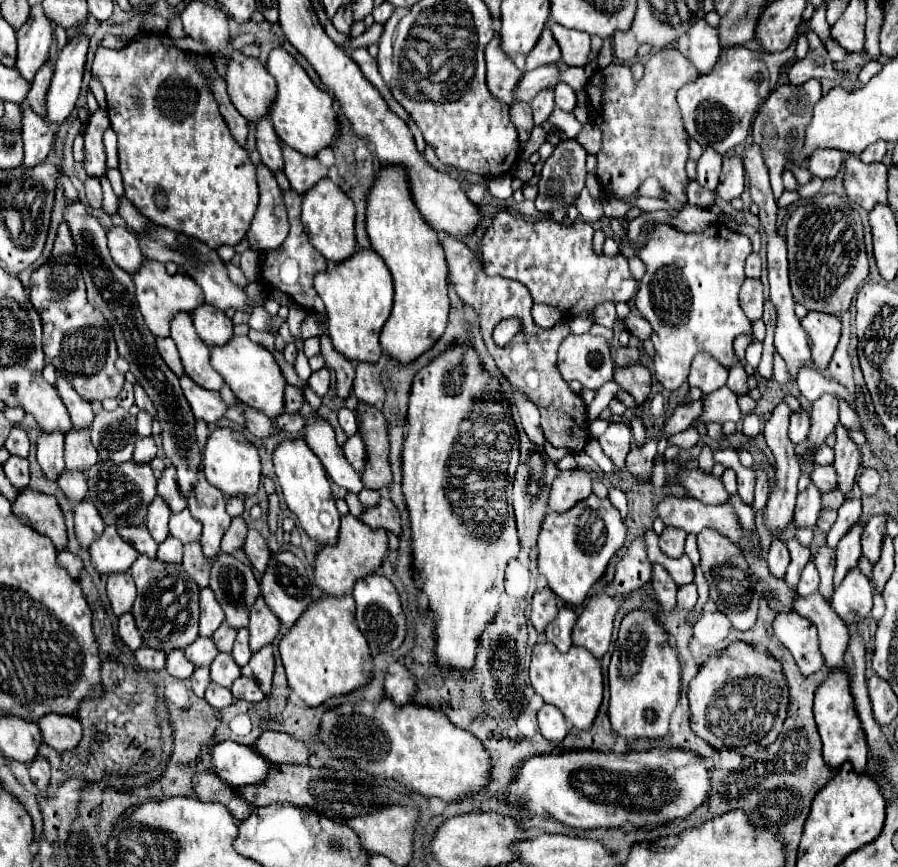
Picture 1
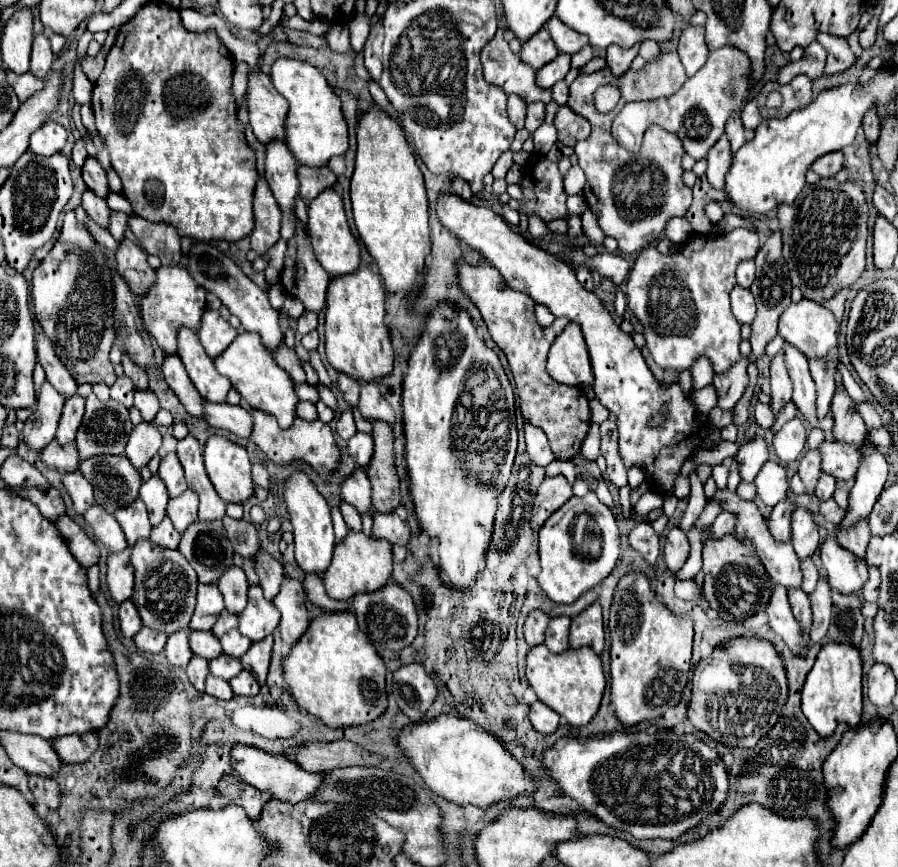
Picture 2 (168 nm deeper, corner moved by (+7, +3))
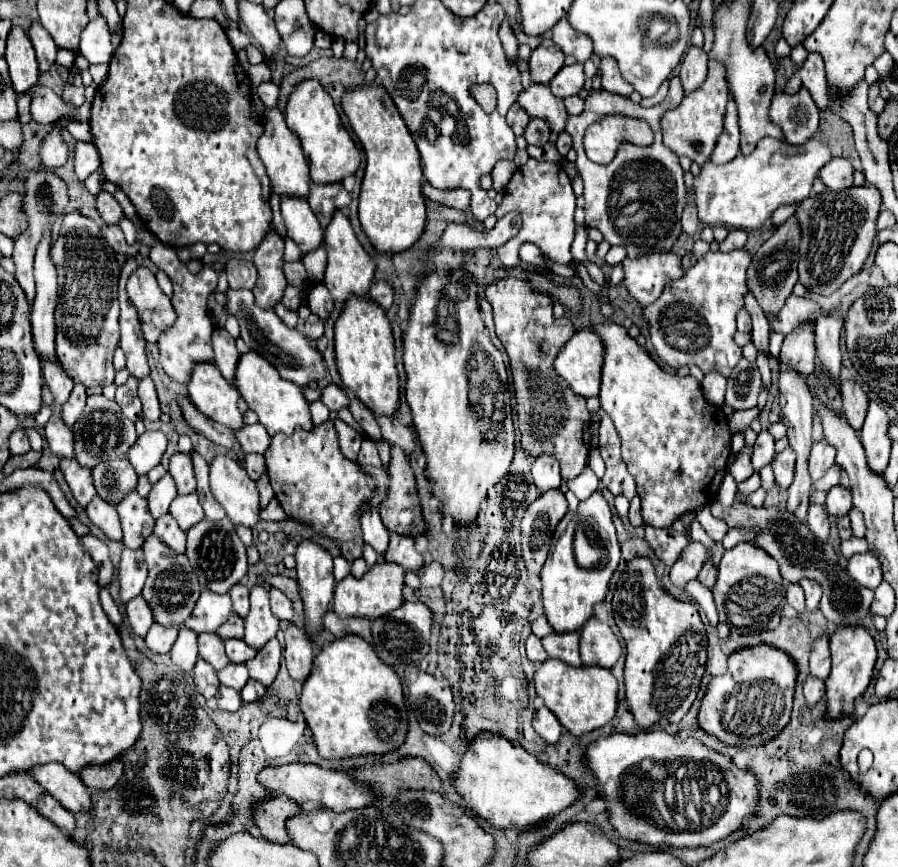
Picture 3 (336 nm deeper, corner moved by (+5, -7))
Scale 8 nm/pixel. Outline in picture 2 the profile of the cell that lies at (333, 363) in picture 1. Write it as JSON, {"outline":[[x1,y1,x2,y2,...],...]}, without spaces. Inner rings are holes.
{"outline":[[338,374,338,388,344,396,344,400,356,408,358,398,360,398,360,382,356,382,354,378,346,376,346,374]]}

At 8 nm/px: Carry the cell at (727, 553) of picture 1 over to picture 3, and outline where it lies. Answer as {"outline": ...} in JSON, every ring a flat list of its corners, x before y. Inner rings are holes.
{"outline":[[746,542,724,550,712,594,718,608,718,618,730,628,732,634,760,634,764,630,776,628,786,604,786,588,778,570,778,562,766,550,760,550,758,546,750,546]]}

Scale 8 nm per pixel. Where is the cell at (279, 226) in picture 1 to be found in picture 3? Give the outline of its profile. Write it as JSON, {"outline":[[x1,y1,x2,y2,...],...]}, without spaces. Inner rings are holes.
{"outline":[[270,230,254,252,258,282,252,292,256,296,258,306,262,308,274,308,282,300,284,288,288,286,282,274,284,264,282,252,284,252,284,238,276,230]]}

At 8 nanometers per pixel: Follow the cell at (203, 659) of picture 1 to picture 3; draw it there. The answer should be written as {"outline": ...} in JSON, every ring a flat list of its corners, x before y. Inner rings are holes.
{"outline":[[198,634,198,652,214,670,222,670,230,660,224,652,224,642,218,634]]}

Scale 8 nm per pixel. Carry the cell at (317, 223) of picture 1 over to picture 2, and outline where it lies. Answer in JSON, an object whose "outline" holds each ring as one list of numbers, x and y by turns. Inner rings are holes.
{"outline":[[334,188,320,192,308,208,308,226,310,226,310,242,316,252,316,258,326,268,326,272,336,278,342,274,352,274,360,266,360,246,348,228,348,220,344,214,342,198]]}

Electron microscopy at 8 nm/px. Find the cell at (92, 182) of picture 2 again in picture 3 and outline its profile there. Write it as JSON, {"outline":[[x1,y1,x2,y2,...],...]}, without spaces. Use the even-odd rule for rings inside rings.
{"outline":[[102,190,98,196,96,196,96,210,98,214,102,216,102,220,106,224,118,224,118,220,122,218,122,208,120,204,114,200,114,196,106,190]]}

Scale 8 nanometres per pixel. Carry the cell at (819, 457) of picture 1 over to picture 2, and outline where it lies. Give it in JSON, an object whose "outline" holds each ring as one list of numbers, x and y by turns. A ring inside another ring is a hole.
{"outline":[[824,442,820,446,822,454,822,470,832,474,838,480,850,480,856,476,860,464,860,452,852,448,852,444,840,442],[830,450,830,456,828,456]]}

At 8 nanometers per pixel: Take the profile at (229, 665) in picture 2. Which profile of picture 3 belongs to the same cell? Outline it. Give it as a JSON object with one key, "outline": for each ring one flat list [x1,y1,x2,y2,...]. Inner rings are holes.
{"outline":[[228,664,226,668,218,670,218,680,222,686,228,686,228,688,234,688,234,690,242,690,242,686,248,682,248,672,246,672,246,666,244,664]]}

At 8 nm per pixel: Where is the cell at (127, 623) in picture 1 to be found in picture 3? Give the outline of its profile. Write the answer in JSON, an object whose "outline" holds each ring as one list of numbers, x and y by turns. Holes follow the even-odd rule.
{"outline":[[138,596,138,598,134,598,126,604,126,614,128,614,128,620,130,620,130,626,132,626,134,634,136,636,146,636,148,628,154,624,154,618,152,618,146,602,142,602,142,596]]}

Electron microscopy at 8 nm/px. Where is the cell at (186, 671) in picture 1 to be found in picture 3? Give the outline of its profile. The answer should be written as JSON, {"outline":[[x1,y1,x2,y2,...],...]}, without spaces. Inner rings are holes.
{"outline":[[180,628,180,634,170,650,172,662,182,668,184,672,192,672,196,660,198,660,198,646,196,646,196,634,188,628]]}

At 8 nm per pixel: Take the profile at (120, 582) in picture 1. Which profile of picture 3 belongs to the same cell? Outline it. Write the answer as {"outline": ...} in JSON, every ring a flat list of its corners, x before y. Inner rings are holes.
{"outline":[[124,548,118,566,118,580,120,580,120,600,124,604,142,592,146,580,146,564,142,562,142,550]]}

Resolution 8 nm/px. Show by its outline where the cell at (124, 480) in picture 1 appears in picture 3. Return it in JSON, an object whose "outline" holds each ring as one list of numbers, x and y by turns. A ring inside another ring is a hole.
{"outline":[[122,456,114,462,100,462,92,470,92,480,98,496,108,504,118,506,118,502,122,502,126,494,136,490,138,474,134,466,128,462,128,458]]}

